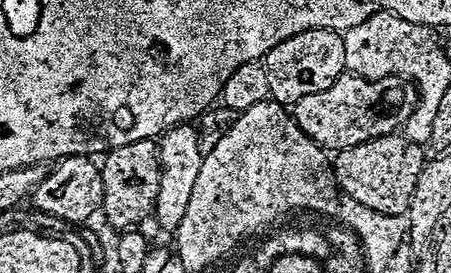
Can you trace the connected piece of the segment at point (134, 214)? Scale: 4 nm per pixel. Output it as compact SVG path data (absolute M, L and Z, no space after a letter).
M156 139L133 140L129 144L115 146L101 158L101 180L103 181L103 205L101 214L107 217L115 232L138 227L143 217L155 209L155 200L161 182L159 171L159 148Z

